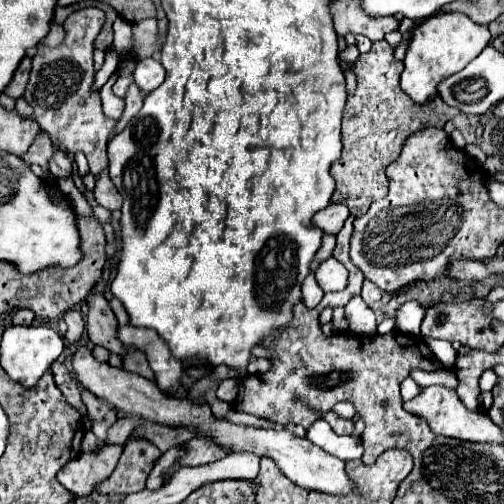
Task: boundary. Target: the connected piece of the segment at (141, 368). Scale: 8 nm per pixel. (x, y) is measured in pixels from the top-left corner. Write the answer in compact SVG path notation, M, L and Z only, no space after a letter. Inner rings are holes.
M132 346L128 348L128 356L124 358L124 368L130 370L130 372L140 374L140 376L144 376L144 378L148 378L148 380L152 380L152 382L156 382L156 376L154 376L154 372L152 372L152 368L148 366L146 356L142 356L140 350L136 350L136 348L132 348Z

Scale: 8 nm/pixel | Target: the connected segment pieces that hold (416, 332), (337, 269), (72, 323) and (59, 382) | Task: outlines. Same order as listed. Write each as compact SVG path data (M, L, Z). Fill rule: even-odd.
M406 302L402 308L396 312L396 330L402 330L404 334L410 336L420 336L420 324L424 318L426 306L418 302Z
M328 258L318 266L316 282L324 292L340 292L348 284L348 270L336 258Z
M70 310L70 312L66 312L66 324L68 324L66 340L68 340L70 344L78 344L78 342L80 342L80 336L82 336L82 332L84 332L82 316L80 316L76 310Z
M54 362L52 364L52 372L54 372L54 380L56 380L56 386L62 390L64 398L82 414L86 416L86 406L84 402L80 400L80 388L78 388L78 382L72 378L70 370L62 364L62 362Z

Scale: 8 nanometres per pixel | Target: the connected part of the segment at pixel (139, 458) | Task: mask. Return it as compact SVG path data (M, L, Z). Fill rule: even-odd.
M128 438L114 472L96 486L100 494L134 494L146 488L146 478L162 452L144 438Z

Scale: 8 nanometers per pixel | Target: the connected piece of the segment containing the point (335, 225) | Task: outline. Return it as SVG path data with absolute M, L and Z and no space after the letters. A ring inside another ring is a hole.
M330 204L328 208L320 210L314 214L314 220L312 224L316 228L320 228L324 234L338 234L346 222L346 218L350 216L348 212L348 206L342 206L342 204Z

